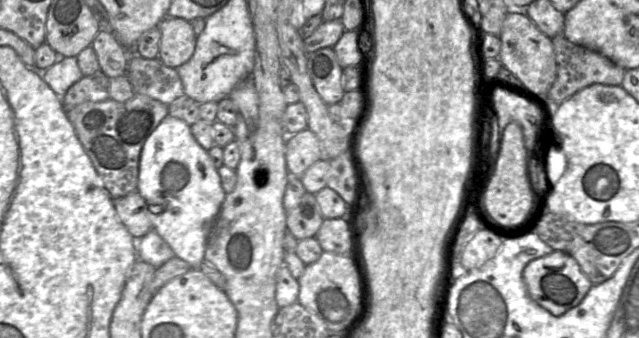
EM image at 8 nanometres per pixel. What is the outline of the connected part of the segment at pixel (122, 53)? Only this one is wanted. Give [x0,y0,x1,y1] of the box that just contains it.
[91,30,130,78]

